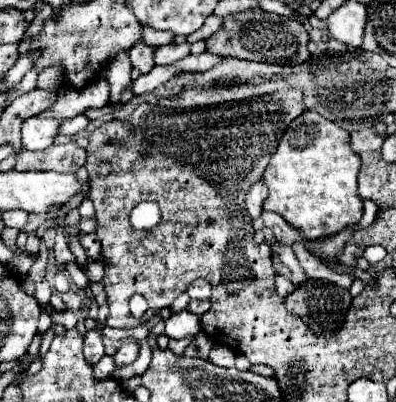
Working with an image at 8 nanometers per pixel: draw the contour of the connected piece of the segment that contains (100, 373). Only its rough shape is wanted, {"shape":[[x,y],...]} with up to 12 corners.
{"shape":[[104,356],[92,374],[96,380],[106,380],[116,368],[110,356]]}

